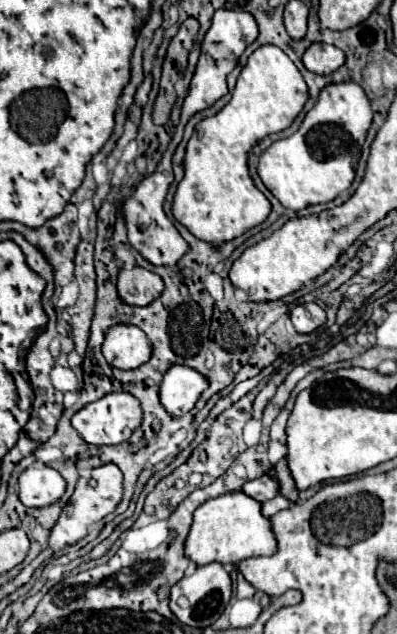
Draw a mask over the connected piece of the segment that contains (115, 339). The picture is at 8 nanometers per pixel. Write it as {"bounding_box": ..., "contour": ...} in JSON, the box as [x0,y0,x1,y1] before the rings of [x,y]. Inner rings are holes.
{"bounding_box":[103,325,151,369],"contour":[[[113,325],[105,335],[103,355],[111,367],[137,369],[151,359],[151,343],[135,325]]]}

